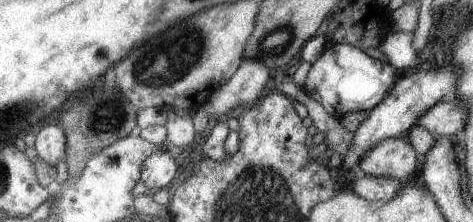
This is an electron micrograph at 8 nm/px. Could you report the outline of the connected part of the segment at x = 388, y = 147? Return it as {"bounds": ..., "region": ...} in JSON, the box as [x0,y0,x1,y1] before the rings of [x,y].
{"bounds":[357,137,420,183],"region":[[[390,137],[373,146],[367,155],[362,156],[357,168],[370,176],[384,176],[406,183],[414,180],[414,174],[420,171],[416,156],[417,152],[412,148],[411,142]]]}

